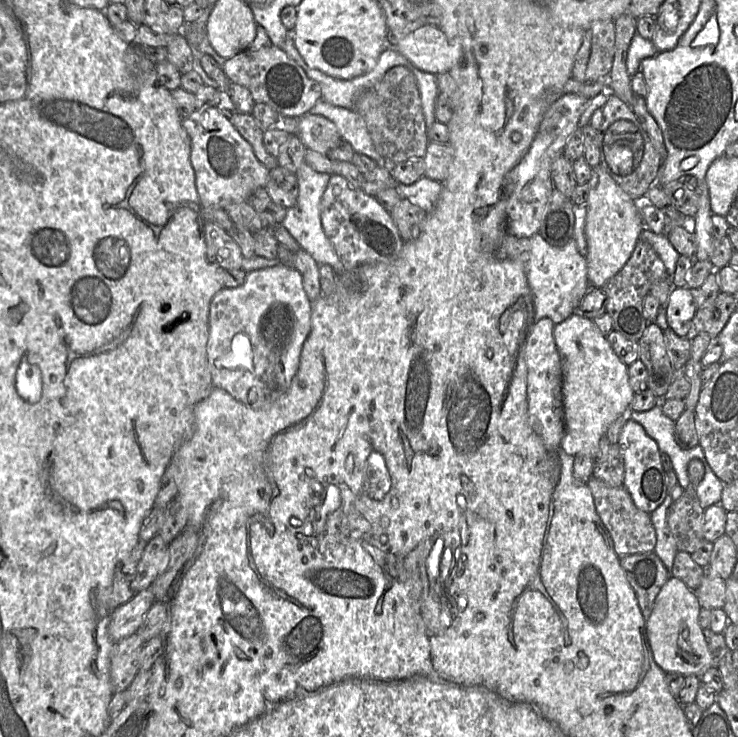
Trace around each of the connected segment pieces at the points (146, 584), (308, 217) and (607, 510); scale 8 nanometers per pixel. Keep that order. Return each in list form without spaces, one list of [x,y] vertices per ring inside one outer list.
[[[158,534],[145,546],[132,583],[134,592],[151,588],[168,563],[169,544]]]
[[[303,162],[296,175],[298,180],[297,201],[287,209],[286,216],[281,224],[297,241],[300,248],[310,254],[319,265],[328,264],[337,275],[341,275],[346,270],[326,236],[321,222],[321,200],[331,174],[315,171]]]
[[[591,475],[587,482],[596,512],[609,533],[616,554],[621,558],[633,554],[651,553],[656,545],[656,531],[650,513],[634,504],[629,492],[622,486],[610,487]]]

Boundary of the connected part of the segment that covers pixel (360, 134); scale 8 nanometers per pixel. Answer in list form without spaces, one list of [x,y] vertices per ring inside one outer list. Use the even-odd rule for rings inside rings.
[[[320,99],[309,112],[332,121],[340,137],[347,140],[355,152],[370,157],[378,164],[383,163],[384,158],[376,151],[364,120],[355,110],[335,106]]]

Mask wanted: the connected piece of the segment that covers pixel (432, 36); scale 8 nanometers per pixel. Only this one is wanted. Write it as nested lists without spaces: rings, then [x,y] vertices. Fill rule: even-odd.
[[[424,24],[409,33],[395,48],[415,67],[435,75],[448,72],[463,57],[459,44],[432,24]]]

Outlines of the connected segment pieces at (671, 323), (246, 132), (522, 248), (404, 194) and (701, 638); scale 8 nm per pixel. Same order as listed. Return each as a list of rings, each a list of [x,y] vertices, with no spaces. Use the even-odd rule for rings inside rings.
[[[674,287],[674,288],[672,288],[672,290],[670,292],[667,304],[661,305],[661,306],[665,306],[665,308],[666,308],[668,327],[670,329],[672,329],[680,337],[691,337],[692,333],[693,333],[693,319],[697,312],[697,303],[696,303],[695,292],[686,287],[683,287],[683,288]]]
[[[237,112],[229,120],[241,136],[251,145],[256,158],[265,167],[271,170],[278,165],[276,157],[266,151],[263,142],[264,131],[258,126],[252,115]]]
[[[538,232],[527,238],[506,235],[501,244],[500,252],[503,258],[519,260],[524,264],[527,281],[532,292],[532,307],[535,309],[536,320],[545,317],[551,319],[556,325],[579,310],[579,306],[591,286],[588,280],[586,257],[579,252],[574,237],[572,237],[565,246],[554,247]]]
[[[424,175],[412,184],[397,183],[396,188],[402,198],[407,198],[413,204],[430,213],[438,202],[443,183]]]
[[[671,576],[661,588],[651,615],[646,621],[653,658],[666,673],[699,677],[709,668],[715,667],[705,632],[699,624],[700,611],[696,591],[690,590],[684,582]]]

